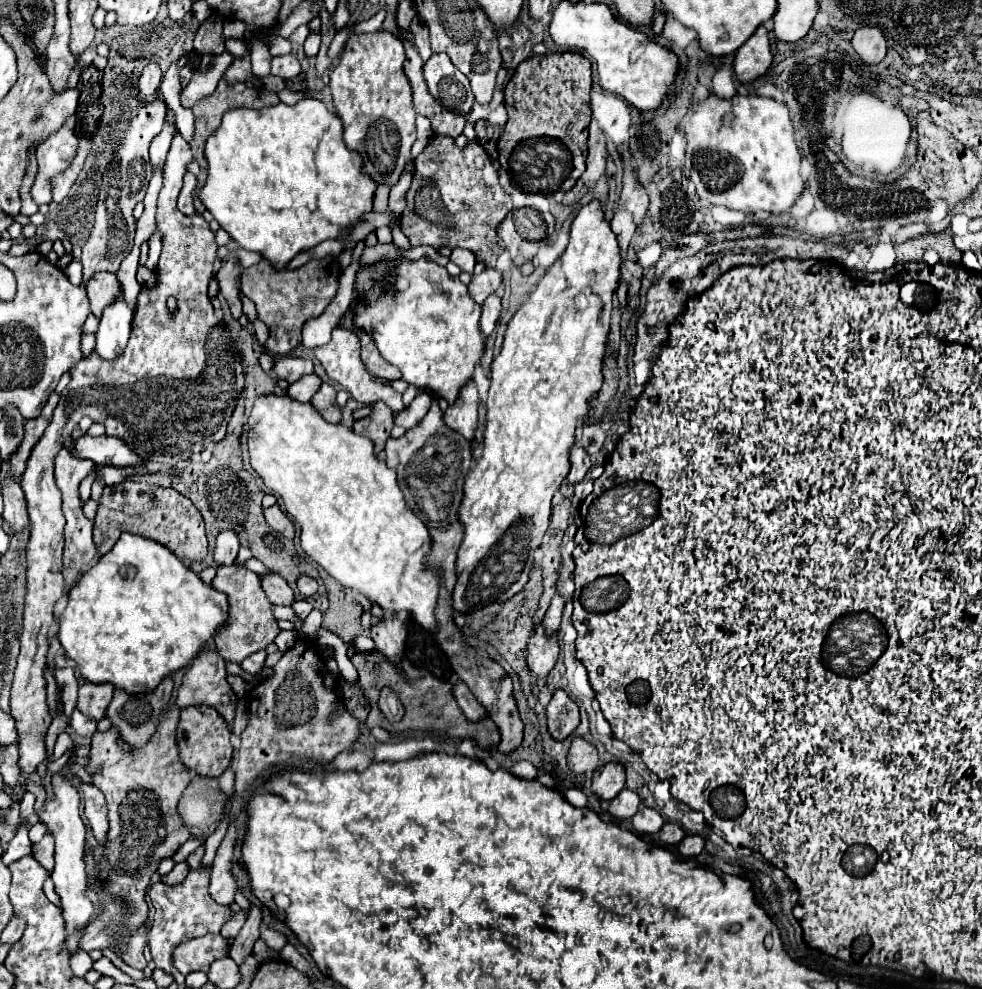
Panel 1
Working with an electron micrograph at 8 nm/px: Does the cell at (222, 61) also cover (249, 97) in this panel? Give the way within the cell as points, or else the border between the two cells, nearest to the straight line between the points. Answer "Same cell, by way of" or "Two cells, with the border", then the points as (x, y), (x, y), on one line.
Two cells, with the border (192, 110), (192, 107), (200, 99), (208, 97), (208, 95), (211, 95), (216, 90), (218, 83), (223, 78)

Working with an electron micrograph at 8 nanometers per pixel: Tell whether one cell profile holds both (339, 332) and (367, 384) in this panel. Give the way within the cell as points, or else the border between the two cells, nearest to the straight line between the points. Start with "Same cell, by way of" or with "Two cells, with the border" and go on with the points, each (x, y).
Same cell, by way of (350, 363)

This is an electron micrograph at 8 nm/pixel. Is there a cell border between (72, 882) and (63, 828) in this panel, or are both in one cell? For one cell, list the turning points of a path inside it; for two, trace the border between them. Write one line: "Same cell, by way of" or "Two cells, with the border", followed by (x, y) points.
Same cell, by way of (66, 855)

